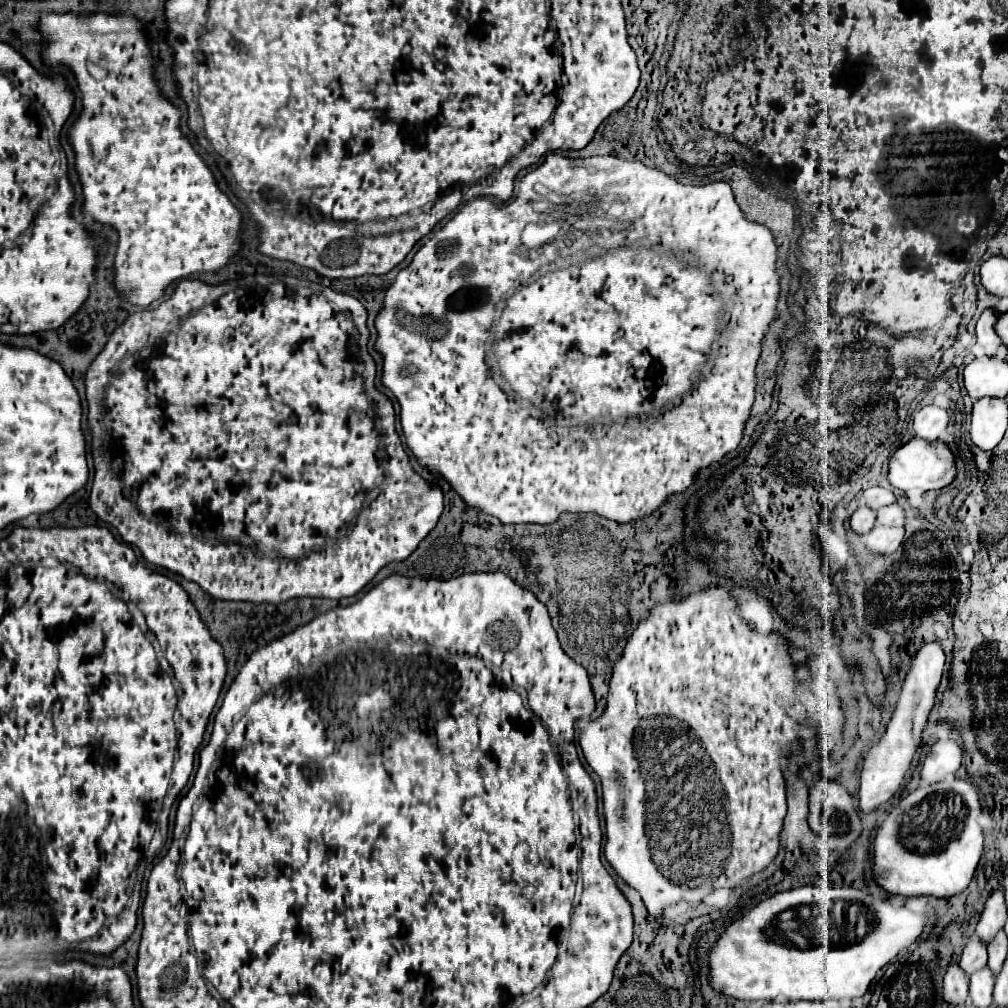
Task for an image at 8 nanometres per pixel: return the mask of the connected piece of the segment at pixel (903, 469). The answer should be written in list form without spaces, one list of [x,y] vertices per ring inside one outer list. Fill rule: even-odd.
[[[915,429],[913,430],[914,430],[913,438],[915,439],[912,438],[911,441],[909,441],[909,443],[905,443],[905,445],[903,445],[901,449],[897,449],[897,453],[895,453],[893,457],[891,457],[891,463],[889,463],[889,483],[891,483],[893,487],[897,487],[897,489],[903,489],[903,491],[909,491],[909,489],[923,489],[923,491],[929,491],[929,489],[943,489],[943,487],[947,487],[947,485],[951,485],[951,483],[953,483],[953,479],[955,479],[955,475],[957,475],[957,465],[955,465],[955,455],[953,455],[953,451],[951,451],[951,449],[947,447],[947,443],[943,443],[944,442],[943,439],[937,439],[937,441],[925,441],[923,437],[917,437],[917,435],[915,435]]]

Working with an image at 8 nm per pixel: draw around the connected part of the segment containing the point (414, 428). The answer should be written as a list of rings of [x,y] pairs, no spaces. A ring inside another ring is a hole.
[[[561,151],[547,153],[545,161],[521,179],[519,193],[511,201],[497,203],[491,197],[479,197],[461,205],[453,213],[453,217],[425,241],[425,245],[413,255],[413,261],[403,271],[399,271],[393,285],[385,291],[383,309],[375,319],[375,327],[377,327],[375,351],[383,355],[381,383],[395,395],[395,399],[401,405],[399,421],[401,421],[403,435],[407,439],[407,447],[431,475],[445,479],[471,509],[485,515],[493,515],[505,525],[509,523],[551,525],[563,513],[573,513],[573,515],[595,513],[617,523],[631,523],[643,519],[647,515],[653,515],[669,499],[669,495],[685,493],[695,483],[695,477],[699,475],[701,469],[721,461],[729,451],[737,449],[743,439],[743,431],[751,417],[751,407],[755,401],[755,387],[757,387],[755,367],[761,355],[761,341],[769,325],[777,317],[779,275],[775,271],[777,245],[773,241],[773,233],[769,227],[749,221],[745,217],[745,213],[741,211],[741,207],[733,197],[729,183],[713,181],[707,185],[683,185],[675,181],[671,175],[663,173],[661,169],[647,167],[647,165],[643,177],[641,165],[643,163],[639,161],[614,155],[569,159],[563,157]],[[547,221],[555,221],[561,225],[555,239],[551,239],[550,243],[546,243],[539,249],[527,249],[525,245],[521,245],[521,233],[525,231],[525,225],[547,223]],[[483,237],[485,241],[481,243],[481,247],[471,247]],[[633,241],[651,241],[658,244],[624,246],[631,245]],[[691,251],[695,251],[699,265],[694,262],[696,256]],[[724,275],[728,276],[730,287],[737,289],[737,297],[735,297],[737,303],[727,307],[725,315],[723,315],[725,303],[717,293],[717,288],[723,288],[722,281],[726,281]],[[495,317],[499,317],[499,321],[492,328],[491,349],[487,349],[487,337],[491,337],[491,325],[495,323]],[[651,407],[657,413],[655,417],[649,419],[647,411]],[[543,413],[551,419],[563,415],[565,425],[559,425],[559,421],[551,421],[549,425],[549,419],[543,417]]]

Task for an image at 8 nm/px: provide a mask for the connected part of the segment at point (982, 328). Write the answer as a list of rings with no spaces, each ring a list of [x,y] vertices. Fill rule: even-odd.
[[[989,307],[989,309],[985,309],[981,313],[981,317],[977,321],[977,327],[975,327],[977,339],[983,345],[983,349],[985,349],[987,355],[997,355],[997,349],[1001,345],[1001,337],[995,331],[997,317],[999,317],[999,311],[995,307]]]

